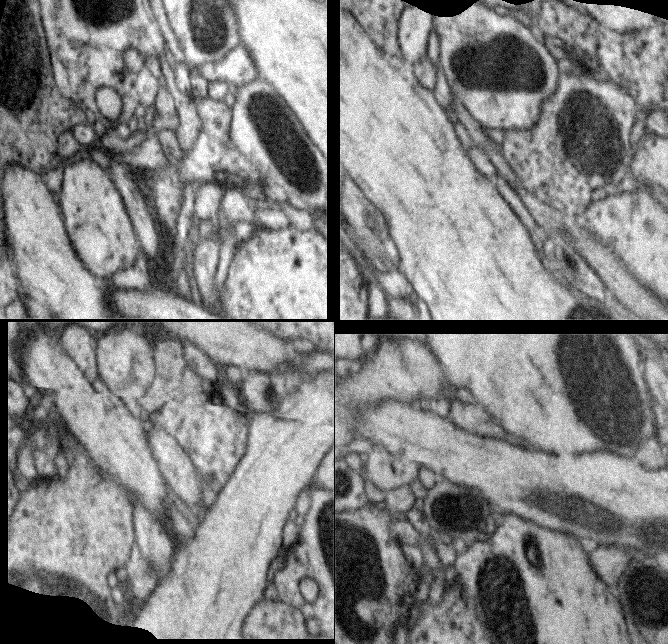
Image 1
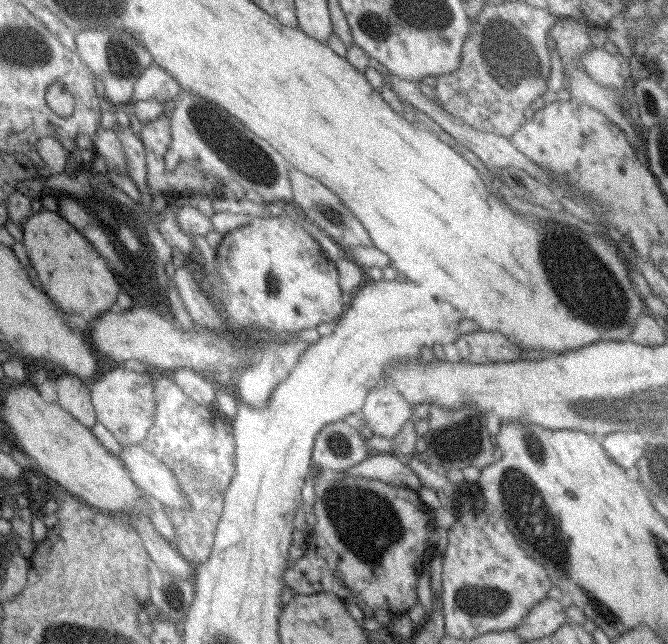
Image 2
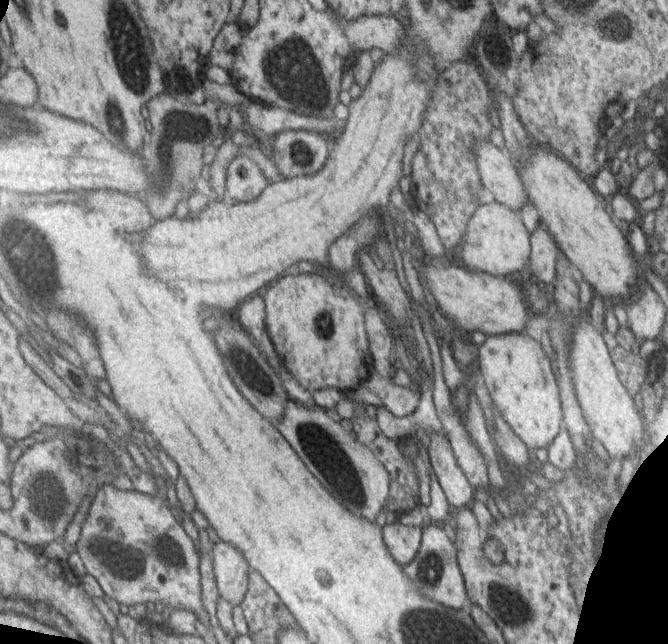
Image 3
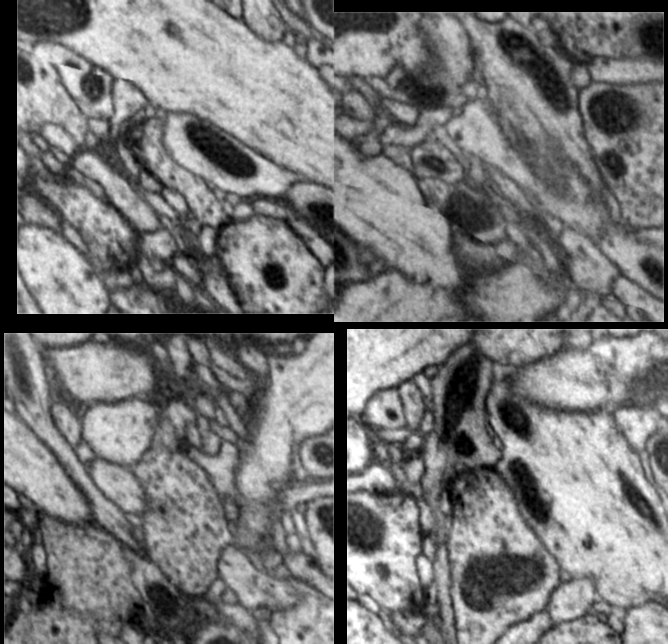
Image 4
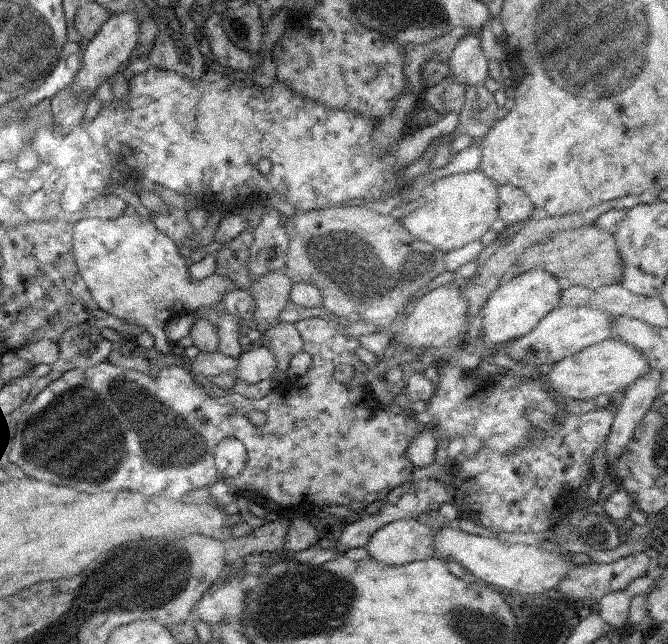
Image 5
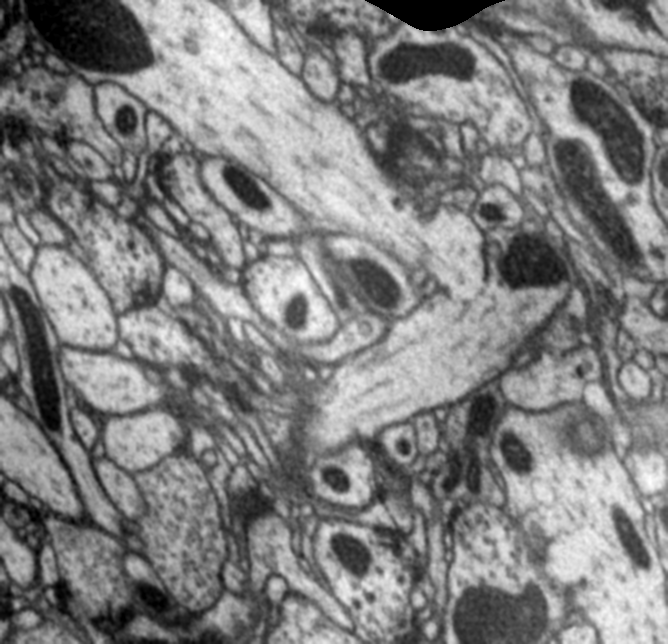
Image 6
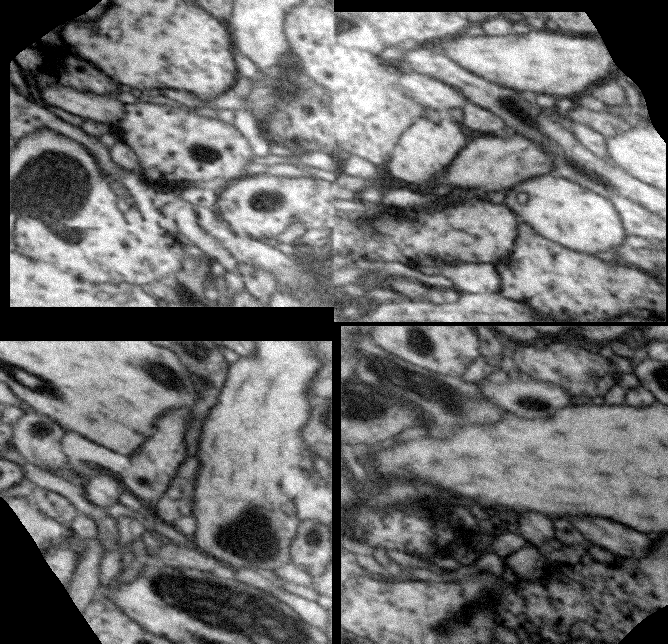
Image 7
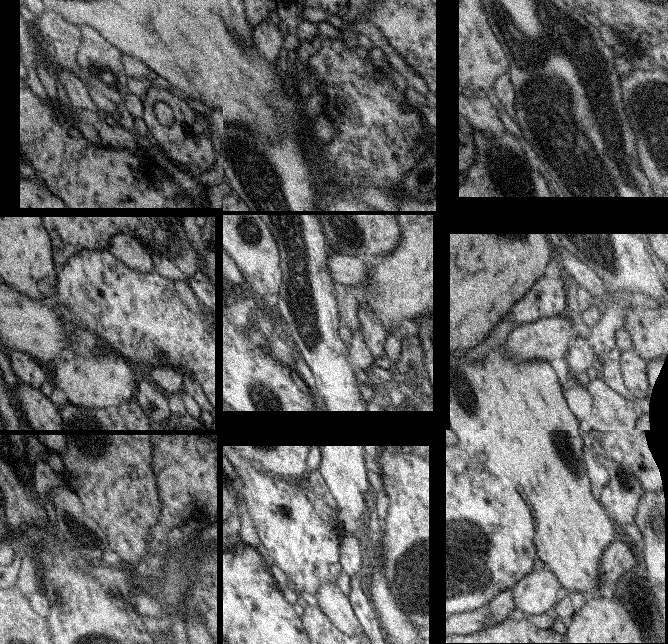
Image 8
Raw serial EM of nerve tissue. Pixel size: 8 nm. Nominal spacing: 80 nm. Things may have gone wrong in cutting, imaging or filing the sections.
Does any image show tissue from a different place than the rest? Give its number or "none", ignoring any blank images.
5

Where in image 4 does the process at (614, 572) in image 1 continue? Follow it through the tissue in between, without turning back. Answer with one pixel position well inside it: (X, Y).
(639, 423)

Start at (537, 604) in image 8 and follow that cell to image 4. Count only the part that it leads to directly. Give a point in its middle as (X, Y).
(574, 600)

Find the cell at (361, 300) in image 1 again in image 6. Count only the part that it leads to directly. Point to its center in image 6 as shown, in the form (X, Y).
(281, 289)

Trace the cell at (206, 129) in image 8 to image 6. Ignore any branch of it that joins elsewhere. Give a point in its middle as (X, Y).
(180, 177)

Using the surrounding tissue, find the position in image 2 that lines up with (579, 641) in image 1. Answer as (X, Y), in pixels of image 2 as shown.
(611, 534)

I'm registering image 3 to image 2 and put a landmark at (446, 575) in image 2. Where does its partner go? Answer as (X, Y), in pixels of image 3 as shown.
(224, 2)

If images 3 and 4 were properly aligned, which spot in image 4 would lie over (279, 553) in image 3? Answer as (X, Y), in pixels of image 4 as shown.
(220, 38)

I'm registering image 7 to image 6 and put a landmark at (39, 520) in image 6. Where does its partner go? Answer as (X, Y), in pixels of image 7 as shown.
(458, 18)

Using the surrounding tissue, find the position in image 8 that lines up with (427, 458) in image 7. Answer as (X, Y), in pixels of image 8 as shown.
(314, 151)

